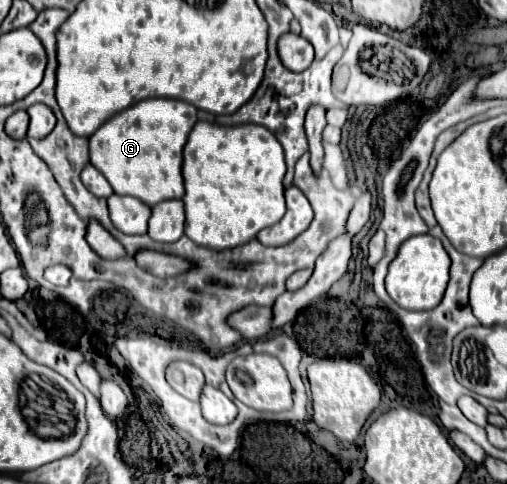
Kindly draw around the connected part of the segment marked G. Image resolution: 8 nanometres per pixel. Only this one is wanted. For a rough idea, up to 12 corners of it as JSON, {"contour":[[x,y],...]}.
{"contour":[[149,98],[89,138],[115,194],[183,196],[181,152],[197,122]]}

